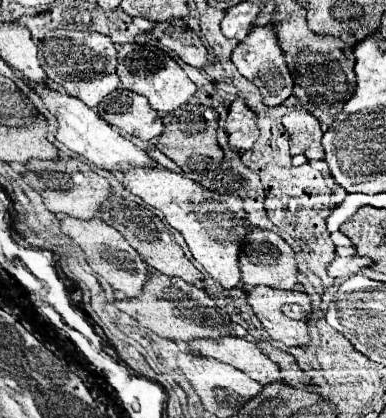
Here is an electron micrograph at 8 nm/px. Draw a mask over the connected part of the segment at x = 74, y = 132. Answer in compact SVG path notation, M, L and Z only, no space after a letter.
M30 84L36 94L40 94L44 106L50 110L50 114L58 120L58 128L54 132L54 138L62 142L66 148L82 156L84 160L96 164L98 168L110 170L110 172L120 172L126 170L128 166L154 166L150 160L148 152L136 148L128 138L124 138L118 130L114 130L108 122L104 122L92 108L82 104L82 100L66 94L64 90L56 90L44 84Z

